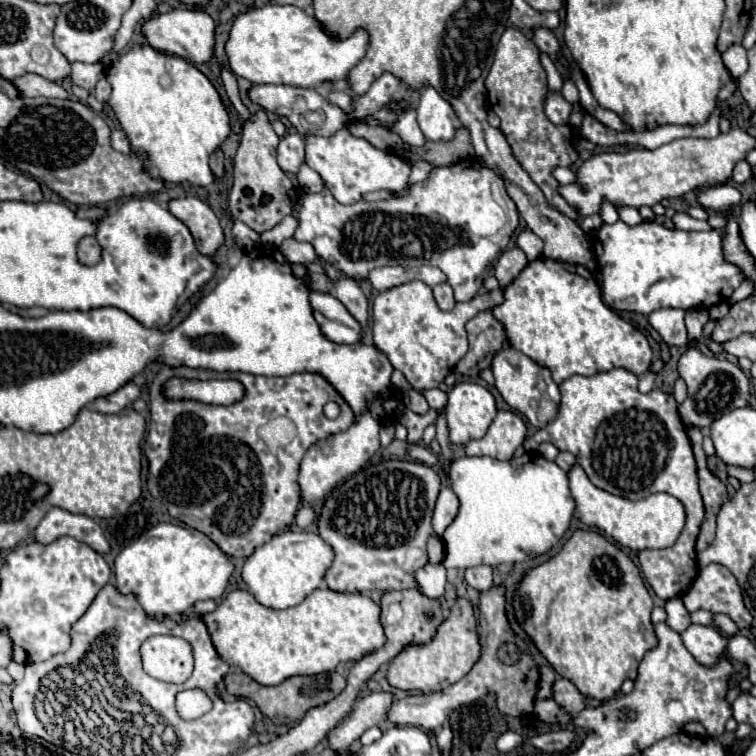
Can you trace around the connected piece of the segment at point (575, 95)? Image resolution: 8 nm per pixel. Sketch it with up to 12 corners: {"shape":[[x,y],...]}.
{"shape":[[570,76],[563,82],[563,97],[571,104],[579,92]]}

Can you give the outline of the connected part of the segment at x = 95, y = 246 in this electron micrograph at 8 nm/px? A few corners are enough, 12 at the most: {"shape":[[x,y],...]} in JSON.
{"shape":[[94,236],[78,244],[78,260],[82,264],[100,262],[102,250]]}

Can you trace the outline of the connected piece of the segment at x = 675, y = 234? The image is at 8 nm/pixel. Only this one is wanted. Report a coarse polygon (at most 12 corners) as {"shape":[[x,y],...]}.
{"shape":[[602,224],[618,312],[710,308],[744,276],[716,230]]}

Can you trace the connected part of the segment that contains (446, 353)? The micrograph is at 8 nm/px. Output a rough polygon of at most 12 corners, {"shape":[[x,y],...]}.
{"shape":[[420,280],[372,306],[374,344],[410,382],[404,404],[428,412],[468,350],[466,322],[502,290],[442,312]]}

